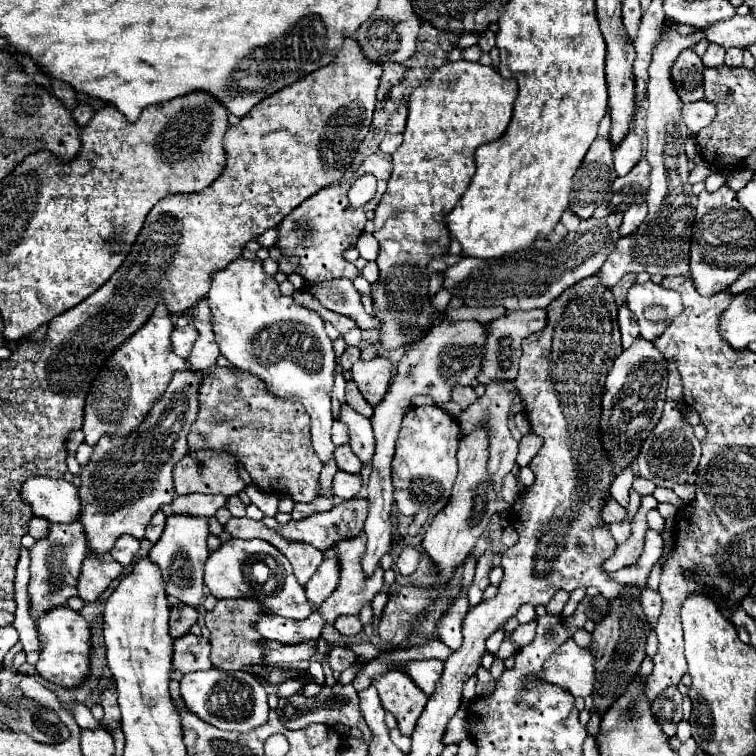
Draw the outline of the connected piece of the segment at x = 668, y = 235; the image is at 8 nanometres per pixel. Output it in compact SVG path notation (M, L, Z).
M665 19L665 25L661 27L661 35L655 41L653 47L653 61L649 65L649 81L647 81L647 161L651 163L651 187L647 193L647 205L649 215L643 225L627 235L621 237L613 249L613 253L607 257L603 267L599 269L599 279L603 285L613 287L621 281L625 273L641 273L647 271L651 275L661 273L667 275L689 275L689 247L691 247L691 227L693 227L693 215L697 197L693 195L693 189L687 181L689 169L687 169L687 157L685 157L685 141L691 135L687 125L681 121L681 99L675 91L673 79L671 79L671 67L677 61L679 53L683 49L694 47L705 38L705 33L700 30L691 35L679 35L677 31L669 29L667 23L671 19Z

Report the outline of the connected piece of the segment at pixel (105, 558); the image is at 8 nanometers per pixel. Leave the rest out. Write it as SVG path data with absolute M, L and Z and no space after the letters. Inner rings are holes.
M89 551L87 561L83 561L83 573L79 577L79 597L85 603L93 603L99 599L99 595L109 587L109 583L123 573L124 568L111 556L110 553L99 555L94 551Z

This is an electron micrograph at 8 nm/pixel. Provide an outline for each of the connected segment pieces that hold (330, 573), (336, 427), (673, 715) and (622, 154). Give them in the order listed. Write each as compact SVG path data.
M327 553L329 557L323 559L311 581L305 585L305 593L309 601L321 605L339 585L339 557L335 553Z
M335 421L335 423L333 423L333 443L335 443L337 447L349 443L349 429L347 429L347 425L341 423L341 421Z
M673 685L673 687L667 687L663 693L659 693L659 697L655 697L655 701L651 703L655 721L669 737L675 737L675 727L683 719L681 701L683 701L683 695Z
M629 133L625 137L625 141L613 151L613 161L615 161L615 171L617 175L627 175L641 159L643 155L643 143L641 137L637 133Z

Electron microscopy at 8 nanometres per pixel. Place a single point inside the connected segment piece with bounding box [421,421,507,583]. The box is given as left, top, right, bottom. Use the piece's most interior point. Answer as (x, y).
(451, 536)

